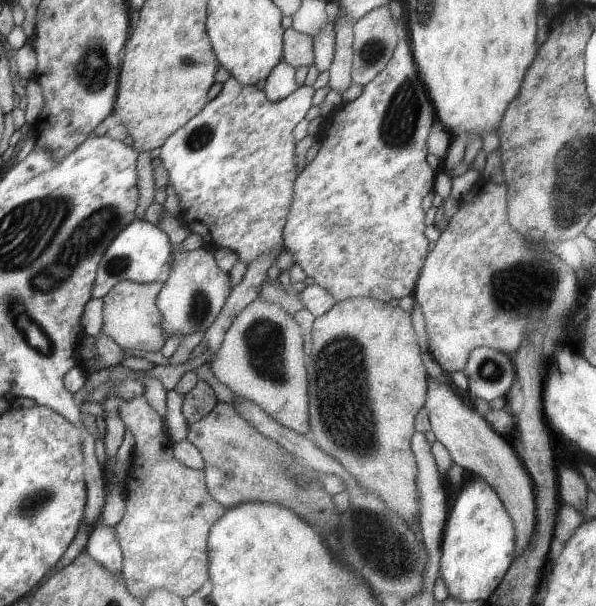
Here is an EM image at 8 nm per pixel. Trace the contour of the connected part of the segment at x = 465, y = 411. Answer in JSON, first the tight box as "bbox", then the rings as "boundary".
{"bbox":[425,377,536,553],"boundary":[[[430,377],[429,400],[425,405],[431,430],[456,465],[478,474],[497,490],[498,497],[501,497],[516,525],[517,553],[522,553],[530,545],[536,531],[536,496],[532,478],[507,439],[496,432],[473,406],[464,403],[452,388],[450,384],[440,385],[434,377]]]}

